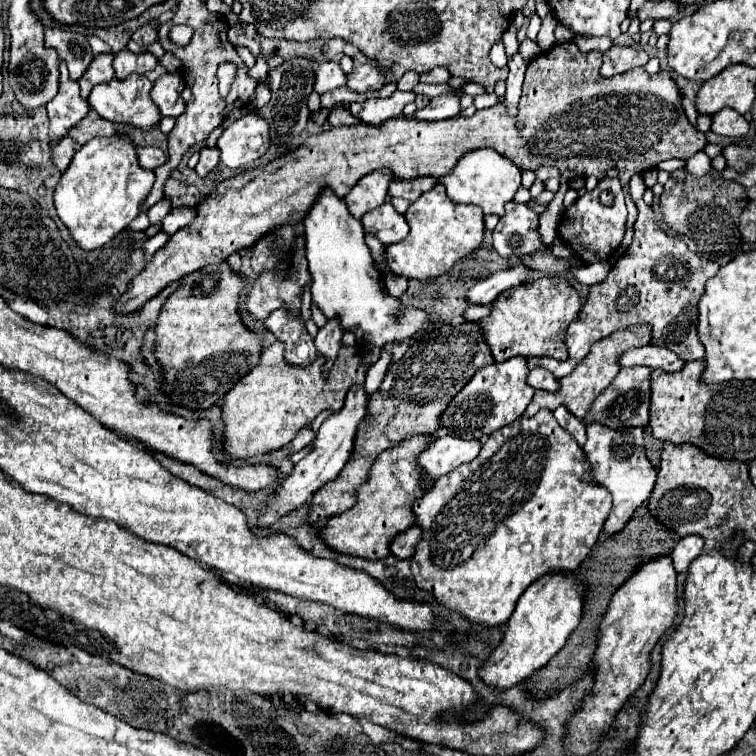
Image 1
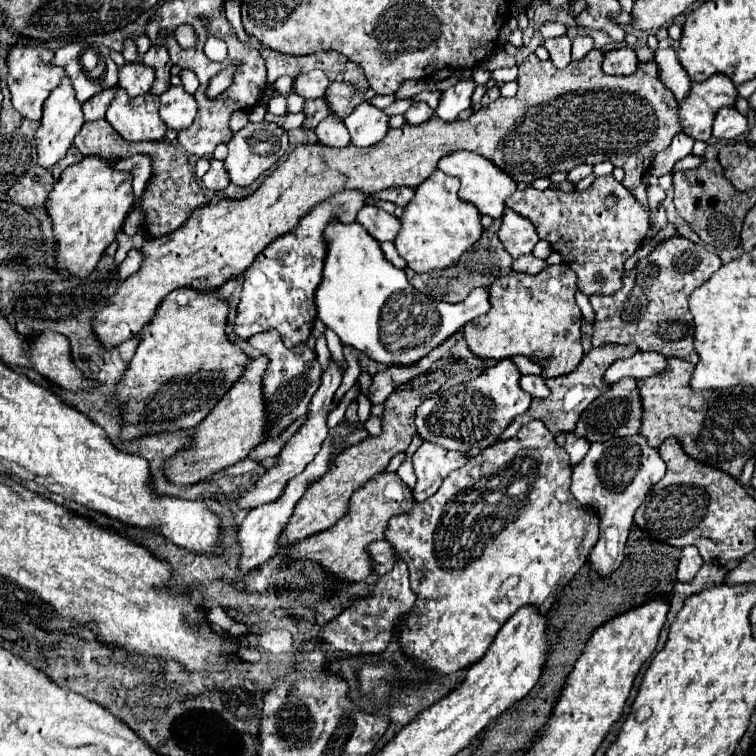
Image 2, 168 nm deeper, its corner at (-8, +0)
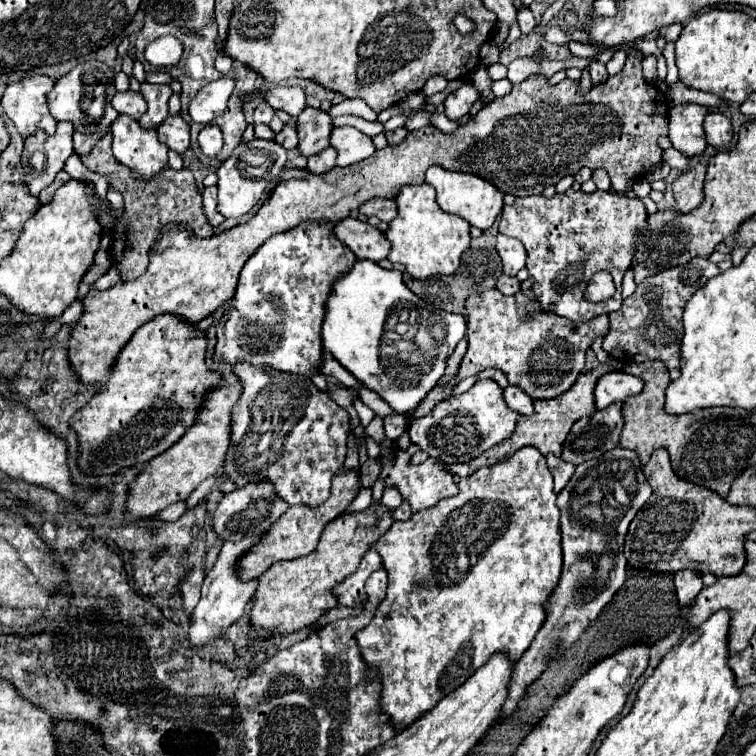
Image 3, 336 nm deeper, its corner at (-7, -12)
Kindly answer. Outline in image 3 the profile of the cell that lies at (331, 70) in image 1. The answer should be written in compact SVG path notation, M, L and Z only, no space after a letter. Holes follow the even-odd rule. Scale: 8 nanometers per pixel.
M271 88L265 92L265 100L275 108L287 112L291 118L297 118L303 108L307 108L307 96L301 88Z

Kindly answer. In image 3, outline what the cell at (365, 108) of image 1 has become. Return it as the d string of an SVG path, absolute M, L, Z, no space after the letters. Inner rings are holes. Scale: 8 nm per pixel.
M339 126L331 134L331 146L337 148L337 166L357 164L375 152L373 140L357 128Z

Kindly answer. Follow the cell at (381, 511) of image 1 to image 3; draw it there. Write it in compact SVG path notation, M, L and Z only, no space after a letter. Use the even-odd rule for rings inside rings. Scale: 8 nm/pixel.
M373 502L363 512L349 512L335 518L327 524L327 530L321 536L315 552L273 564L267 572L259 576L259 588L255 592L255 602L251 606L251 622L255 626L253 636L265 638L267 630L273 632L295 632L303 626L311 626L325 612L337 606L337 596L333 594L335 584L343 582L355 568L367 550L375 546L375 542L391 528L393 510L383 506L381 502Z

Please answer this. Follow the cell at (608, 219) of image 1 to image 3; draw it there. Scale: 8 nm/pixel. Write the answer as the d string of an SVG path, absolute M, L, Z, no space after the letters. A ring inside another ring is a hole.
M567 190L563 194L555 194L553 198L543 198L543 196L515 198L511 206L503 206L501 222L499 222L499 232L503 232L505 236L519 238L527 250L527 270L529 270L529 276L533 276L535 280L533 292L537 294L541 308L553 310L555 314L571 312L571 316L567 316L569 320L591 320L595 316L609 314L621 308L623 274L633 260L635 242L645 234L645 230L647 230L645 204L639 198L627 198L615 192L605 192L605 190L595 190L593 194L585 194L583 190L579 192ZM599 270L611 272L617 292L613 298L595 304L595 302L583 300L583 290L585 290L585 284L591 280L591 276Z

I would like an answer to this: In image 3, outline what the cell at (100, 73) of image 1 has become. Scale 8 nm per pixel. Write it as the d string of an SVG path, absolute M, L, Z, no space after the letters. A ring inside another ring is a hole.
M103 128L101 132L93 132L93 134L81 134L81 132L75 132L73 134L73 144L75 144L75 154L83 156L83 154L89 154L91 148L97 144L97 140L105 134L107 130Z

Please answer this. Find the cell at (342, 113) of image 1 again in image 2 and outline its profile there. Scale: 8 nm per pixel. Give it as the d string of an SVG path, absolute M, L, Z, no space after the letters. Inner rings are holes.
M328 116L324 118L318 126L316 126L316 136L318 142L324 146L332 146L332 148L344 148L350 144L350 136L348 130L344 128L344 122L338 116Z

